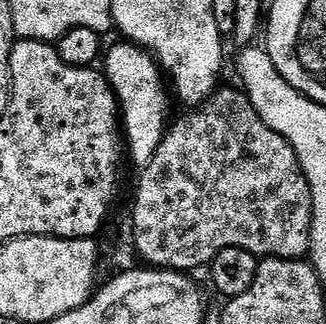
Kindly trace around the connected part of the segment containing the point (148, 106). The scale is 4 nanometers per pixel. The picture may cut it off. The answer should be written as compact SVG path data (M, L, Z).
M118 42L104 54L106 81L114 90L120 107L120 126L124 131L124 146L130 149L130 158L138 168L152 164L152 156L168 129L166 113L170 110L170 98L162 83L162 70L146 50L130 42Z

